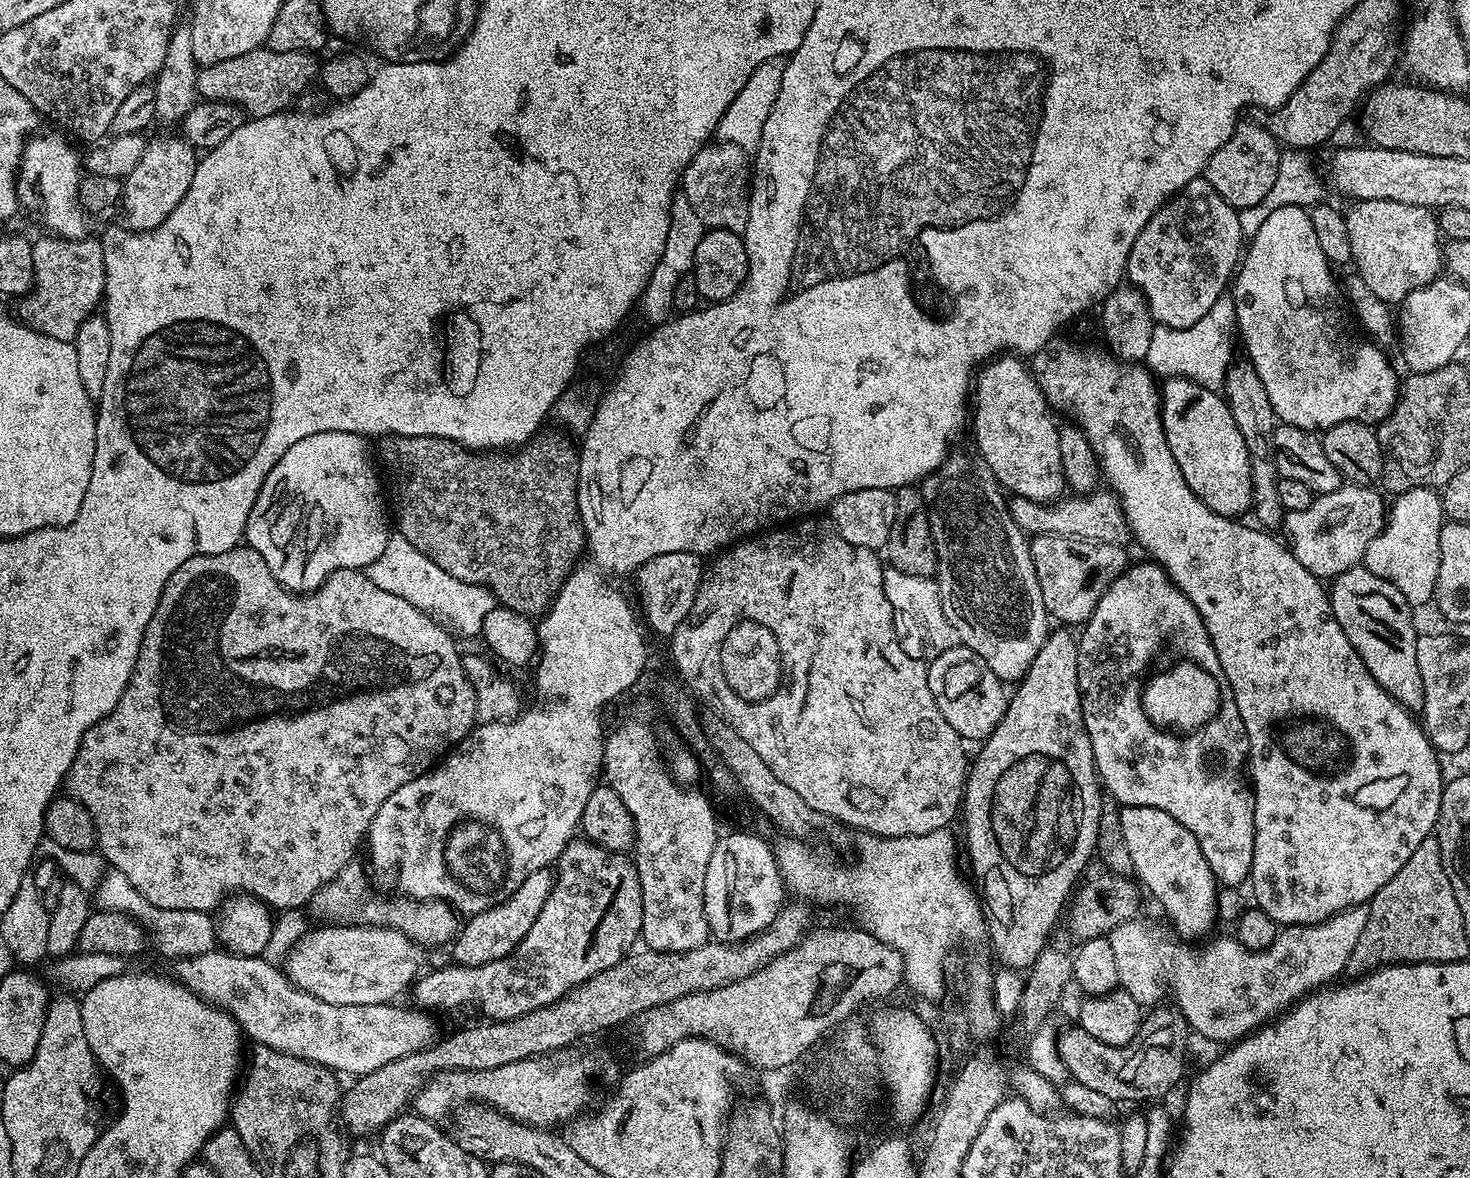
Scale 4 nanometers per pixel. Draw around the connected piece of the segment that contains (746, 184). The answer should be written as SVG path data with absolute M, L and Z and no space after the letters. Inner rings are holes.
M712 142L694 154L684 171L682 190L686 198L690 198L690 206L694 206L698 218L702 218L705 229L721 228L744 233L750 214L748 198L752 174L749 153L733 144Z

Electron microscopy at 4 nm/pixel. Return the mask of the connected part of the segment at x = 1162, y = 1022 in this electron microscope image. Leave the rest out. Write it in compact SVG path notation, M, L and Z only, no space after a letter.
M1156 1006L1151 1009L1152 1012L1143 1017L1140 1032L1138 1034L1134 1034L1134 1038L1129 1042L1126 1046L1110 1046L1106 1042L1098 1042L1098 1038L1094 1038L1094 1034L1086 1034L1086 1030L1082 1030L1078 1026L1072 1026L1072 1028L1068 1028L1059 1033L1056 1037L1056 1049L1058 1050L1058 1054L1062 1058L1062 1062L1066 1066L1066 1070L1068 1071L1069 1077L1073 1081L1081 1083L1082 1086L1086 1086L1087 1089L1094 1090L1097 1093L1106 1094L1107 1097L1112 1098L1119 1102L1125 1102L1125 1100L1152 1100L1148 1102L1156 1102L1159 1096L1164 1096L1168 1091L1171 1090L1172 1087L1175 1086L1176 1083L1179 1082L1180 1079L1184 1076L1184 1051L1188 1048L1188 1040L1184 1037L1184 1032L1186 1033L1185 1025L1182 1023L1182 1017L1180 1015L1179 1008L1175 1006L1169 1006L1169 1008L1164 1008L1165 1006Z

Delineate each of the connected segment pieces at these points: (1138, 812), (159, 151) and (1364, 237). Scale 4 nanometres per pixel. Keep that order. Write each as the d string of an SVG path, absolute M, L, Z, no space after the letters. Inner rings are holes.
M1130 806L1121 807L1119 811L1126 849L1133 863L1132 871L1143 891L1147 895L1149 892L1160 903L1177 936L1189 942L1207 937L1212 924L1217 923L1218 881L1206 862L1206 854L1202 854L1202 846L1198 846L1198 838L1194 838L1194 834L1190 834L1182 822L1174 822L1166 810Z
M180 134L158 136L147 143L138 166L134 166L134 170L130 170L130 174L122 180L124 220L132 232L149 232L166 222L166 218L178 207L182 198L186 198L190 182L194 182L197 159L197 149Z
M1361 200L1351 205L1352 209L1347 209L1344 221L1346 230L1350 230L1350 250L1352 251L1352 264L1357 268L1358 279L1362 281L1370 291L1378 298L1382 298L1389 306L1399 305L1410 293L1424 287L1437 279L1442 272L1442 237L1440 228L1436 225L1436 216L1431 211L1422 206L1406 206L1406 202L1390 202L1389 200Z

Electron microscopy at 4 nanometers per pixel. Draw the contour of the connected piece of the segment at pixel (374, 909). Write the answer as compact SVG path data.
M360 862L348 864L336 877L310 902L311 915L317 916L320 922L335 922L337 925L342 924L371 924L373 926L383 926L393 928L406 938L410 938L414 943L421 946L428 944L444 944L455 941L458 935L458 913L451 904L445 900L418 900L415 902L404 902L408 904L391 904L388 900L368 900L368 880L366 868L360 865Z

